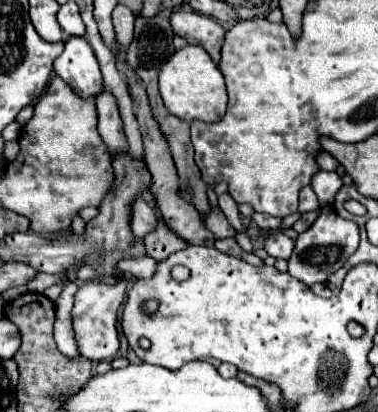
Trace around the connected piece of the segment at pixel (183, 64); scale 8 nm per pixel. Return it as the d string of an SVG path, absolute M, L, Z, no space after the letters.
M186 45L184 49L176 51L166 63L162 63L160 93L162 93L166 109L188 123L194 119L214 123L214 121L220 121L222 115L226 113L228 95L226 95L224 77L218 71L216 63L200 45Z

